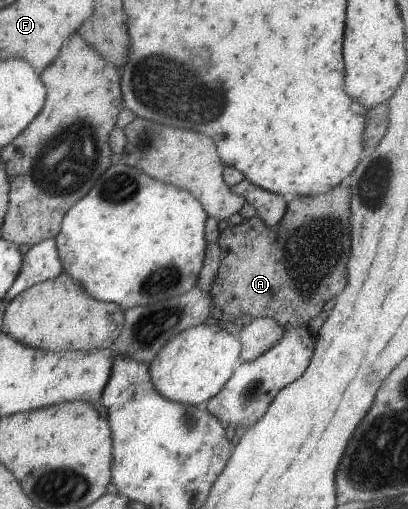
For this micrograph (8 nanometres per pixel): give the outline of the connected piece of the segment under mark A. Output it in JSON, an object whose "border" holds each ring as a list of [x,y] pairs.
{"border":[[[339,183],[335,187],[328,189],[325,193],[301,197],[294,196],[287,201],[287,209],[283,217],[271,227],[266,226],[264,221],[259,219],[257,215],[246,220],[241,220],[238,225],[227,226],[218,233],[218,240],[216,243],[220,248],[220,262],[218,263],[218,270],[211,285],[209,285],[208,292],[212,297],[213,307],[219,307],[223,313],[229,313],[233,316],[241,317],[244,314],[250,314],[253,318],[271,318],[274,319],[283,330],[294,328],[295,326],[306,325],[307,319],[317,315],[319,309],[323,307],[323,303],[331,297],[335,297],[343,287],[345,287],[345,263],[349,257],[349,195],[350,191],[346,183]]]}

